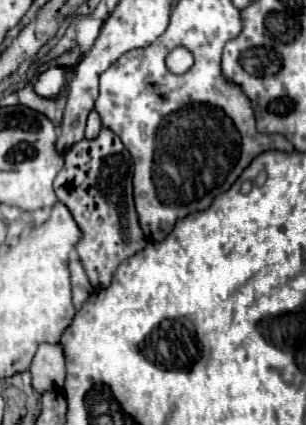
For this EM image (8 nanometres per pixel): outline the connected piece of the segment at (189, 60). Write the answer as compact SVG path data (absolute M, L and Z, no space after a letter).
M177 50L177 58L167 58L166 67L172 73L186 73L194 65L194 57L189 50Z

